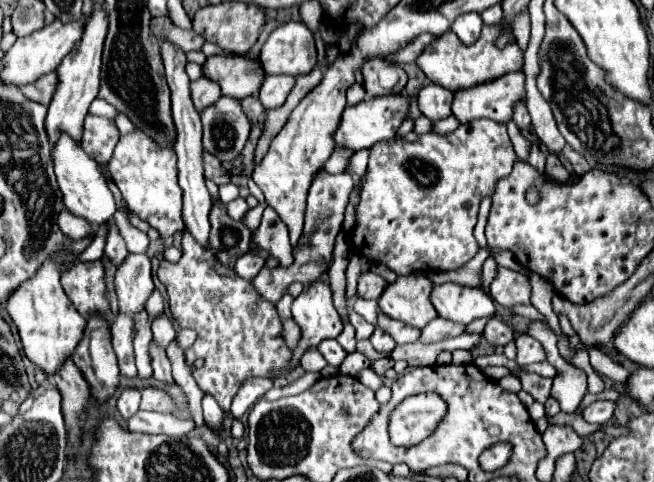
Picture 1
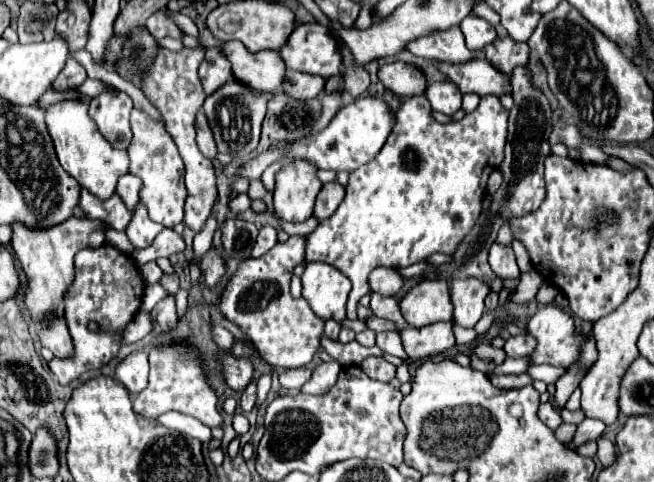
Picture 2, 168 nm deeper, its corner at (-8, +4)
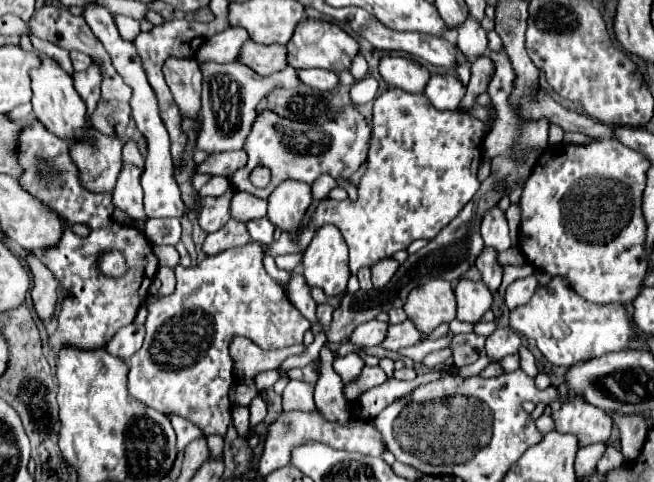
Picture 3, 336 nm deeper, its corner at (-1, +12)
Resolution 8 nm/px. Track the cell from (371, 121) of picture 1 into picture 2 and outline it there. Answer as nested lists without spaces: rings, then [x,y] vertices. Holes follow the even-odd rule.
[[[372,96],[356,98],[354,102],[342,106],[336,112],[336,116],[332,118],[332,122],[322,132],[296,142],[290,148],[288,156],[306,158],[324,170],[352,172],[358,166],[370,162],[380,152],[380,148],[384,146],[384,140],[388,138],[388,132],[392,132],[392,116],[394,116],[394,112],[384,100],[372,98]]]

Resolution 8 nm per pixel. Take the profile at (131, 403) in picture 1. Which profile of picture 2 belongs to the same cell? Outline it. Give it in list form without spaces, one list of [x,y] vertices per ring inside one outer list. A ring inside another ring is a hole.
[[[134,352],[130,354],[118,368],[116,378],[124,388],[128,388],[130,398],[134,400],[142,388],[148,386],[148,354],[146,352]]]

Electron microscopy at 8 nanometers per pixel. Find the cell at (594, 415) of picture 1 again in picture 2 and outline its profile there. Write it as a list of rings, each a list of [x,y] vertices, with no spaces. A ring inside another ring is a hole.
[[[584,418],[580,424],[578,424],[578,430],[576,430],[576,436],[574,436],[574,442],[568,444],[568,448],[576,448],[578,444],[584,444],[588,440],[596,440],[602,432],[604,432],[606,424],[602,420],[592,420],[592,418]]]

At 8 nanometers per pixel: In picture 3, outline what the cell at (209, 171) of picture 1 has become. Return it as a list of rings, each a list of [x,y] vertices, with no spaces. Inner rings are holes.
[[[195,56],[167,58],[163,64],[163,74],[179,110],[187,118],[197,120],[201,108],[201,70]]]

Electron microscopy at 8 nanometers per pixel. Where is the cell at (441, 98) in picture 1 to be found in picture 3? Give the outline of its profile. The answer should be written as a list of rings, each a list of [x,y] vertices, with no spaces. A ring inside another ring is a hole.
[[[433,74],[427,82],[425,96],[439,110],[457,110],[465,96],[465,86],[455,74]]]

